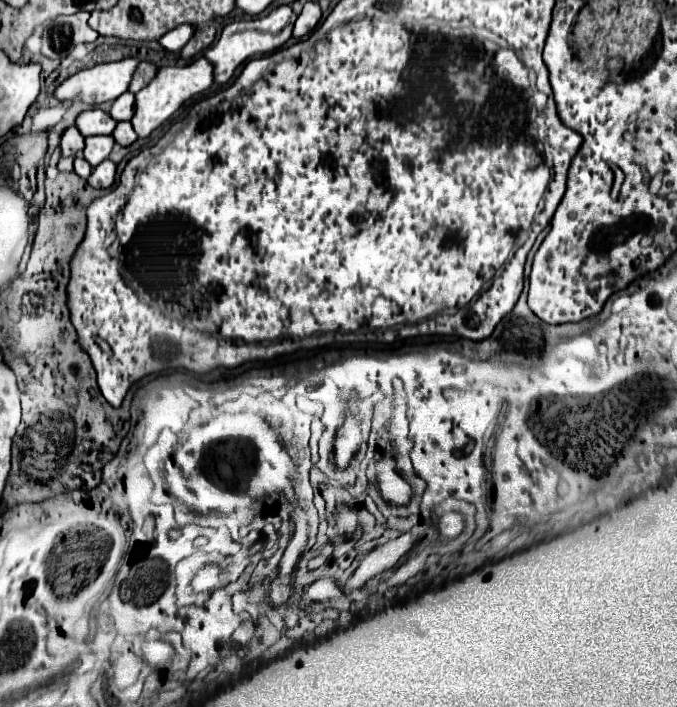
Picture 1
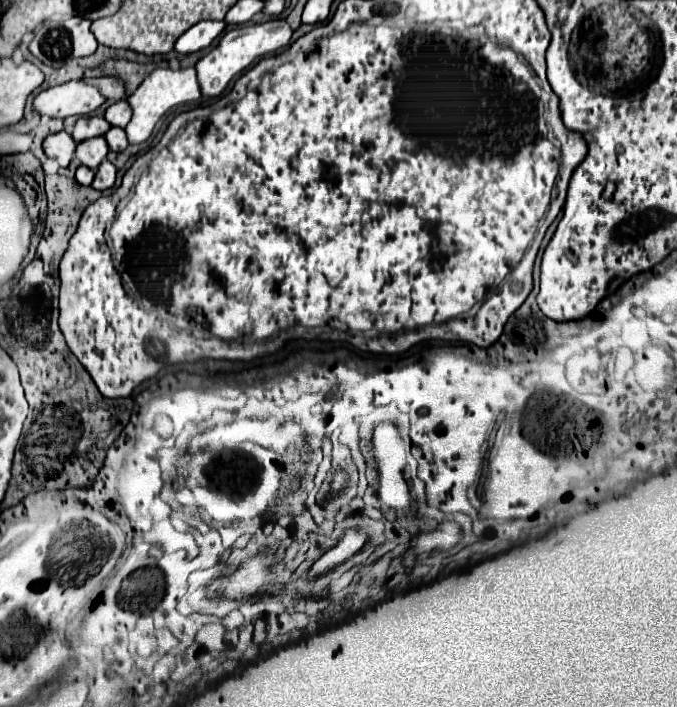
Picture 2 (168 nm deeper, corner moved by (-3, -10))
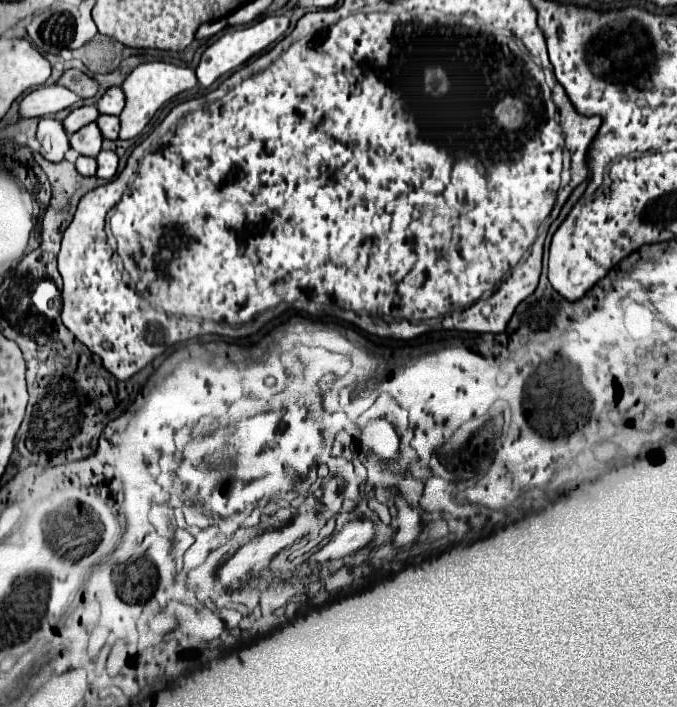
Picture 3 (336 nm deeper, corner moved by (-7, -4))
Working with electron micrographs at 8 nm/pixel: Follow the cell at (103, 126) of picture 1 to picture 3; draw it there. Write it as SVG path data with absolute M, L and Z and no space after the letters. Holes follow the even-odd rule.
M81 106L77 110L73 110L65 120L63 120L63 126L65 126L65 132L67 136L73 136L77 130L81 130L83 126L95 122L99 118L99 110L95 106Z

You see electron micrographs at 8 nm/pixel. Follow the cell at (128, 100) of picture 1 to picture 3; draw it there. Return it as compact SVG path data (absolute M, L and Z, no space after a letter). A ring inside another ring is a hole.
M111 88L103 94L103 98L97 102L97 110L101 114L113 114L119 116L125 108L125 94L121 88Z

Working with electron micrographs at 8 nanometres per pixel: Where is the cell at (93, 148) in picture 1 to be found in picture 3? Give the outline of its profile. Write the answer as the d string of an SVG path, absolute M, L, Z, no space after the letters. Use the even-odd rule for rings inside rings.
M89 124L71 136L71 148L77 150L81 156L95 158L101 152L101 144L103 134L99 132L97 124Z

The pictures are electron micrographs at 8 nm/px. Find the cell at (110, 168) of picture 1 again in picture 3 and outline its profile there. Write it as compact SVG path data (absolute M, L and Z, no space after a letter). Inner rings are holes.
M101 152L97 156L97 178L111 180L117 172L117 154L115 152Z

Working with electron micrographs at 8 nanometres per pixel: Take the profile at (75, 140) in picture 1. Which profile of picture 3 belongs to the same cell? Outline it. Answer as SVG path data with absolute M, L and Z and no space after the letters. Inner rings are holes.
M53 118L39 120L37 140L41 142L43 158L47 158L49 162L61 162L65 158L65 152L71 148L63 124Z

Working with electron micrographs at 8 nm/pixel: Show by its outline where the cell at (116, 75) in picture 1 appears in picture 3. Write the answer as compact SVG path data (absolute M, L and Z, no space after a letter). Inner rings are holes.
M43 84L21 100L21 116L23 118L49 116L59 110L71 108L79 100L83 100L79 94L61 84Z

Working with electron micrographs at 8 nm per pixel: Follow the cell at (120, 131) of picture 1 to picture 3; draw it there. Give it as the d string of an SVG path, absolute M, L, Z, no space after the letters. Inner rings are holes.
M99 116L97 126L107 140L117 140L119 138L119 118L117 116Z

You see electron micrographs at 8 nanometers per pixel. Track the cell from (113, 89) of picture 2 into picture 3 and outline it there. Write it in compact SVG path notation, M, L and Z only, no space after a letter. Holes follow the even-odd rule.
M67 70L67 72L59 78L59 84L67 86L69 90L77 92L77 94L83 96L83 98L91 98L91 96L95 96L97 90L99 90L99 82L93 80L91 76L87 76L85 72L81 72L81 70Z

